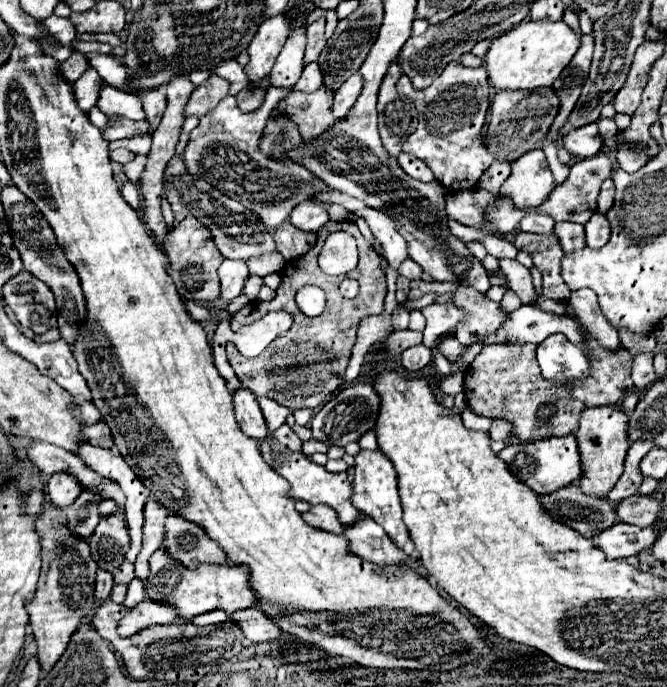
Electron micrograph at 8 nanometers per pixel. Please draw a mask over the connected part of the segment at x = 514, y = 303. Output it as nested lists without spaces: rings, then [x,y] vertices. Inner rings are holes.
[[[508,289],[506,291],[506,295],[504,295],[504,303],[500,303],[500,309],[504,311],[504,313],[510,313],[510,311],[514,311],[514,309],[518,309],[522,305],[522,301]]]

